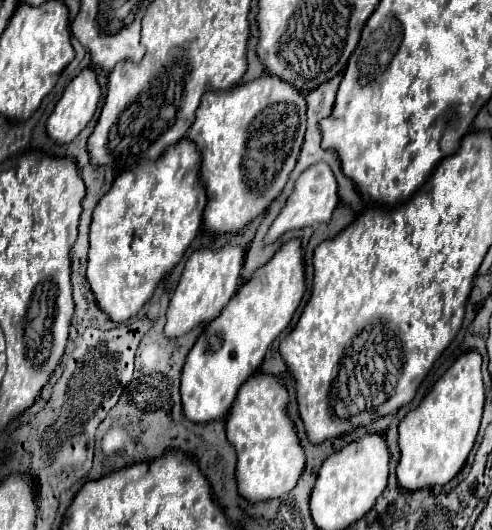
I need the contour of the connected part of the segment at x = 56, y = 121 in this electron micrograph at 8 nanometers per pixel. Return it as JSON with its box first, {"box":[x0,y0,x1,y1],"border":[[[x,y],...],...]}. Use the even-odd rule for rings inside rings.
{"box":[46,68,100,144],"border":[[[84,68],[64,90],[52,116],[48,118],[46,130],[58,144],[72,142],[84,126],[92,120],[100,100],[100,86],[92,68]]]}

